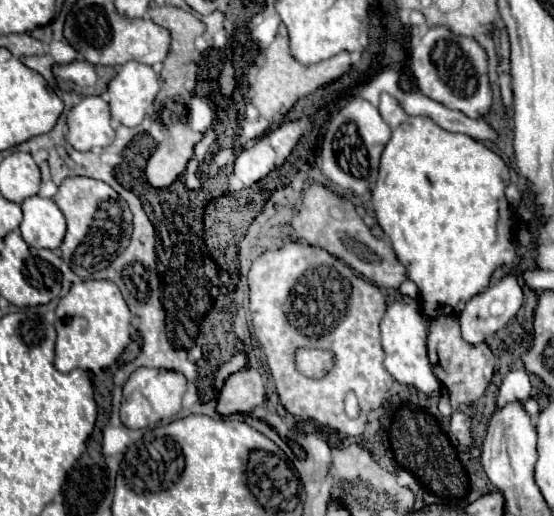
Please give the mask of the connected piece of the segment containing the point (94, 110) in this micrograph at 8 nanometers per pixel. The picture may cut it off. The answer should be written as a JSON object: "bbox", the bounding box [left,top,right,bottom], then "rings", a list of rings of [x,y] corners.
{"bbox":[68,97,114,151],"rings":[[[84,97],[80,105],[68,113],[68,143],[76,151],[108,147],[114,141],[110,125],[110,109],[102,97]]]}

